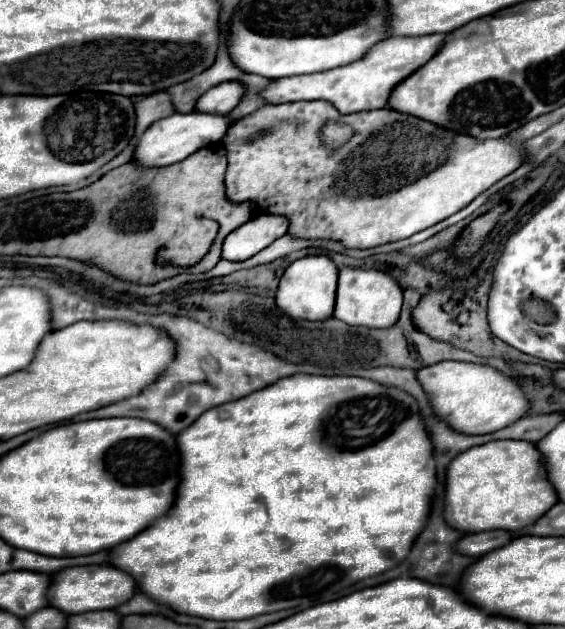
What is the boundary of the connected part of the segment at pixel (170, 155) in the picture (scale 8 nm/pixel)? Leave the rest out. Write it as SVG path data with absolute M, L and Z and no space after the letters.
M175 112L173 116L163 118L159 122L155 122L151 128L147 128L147 132L141 136L141 140L135 148L133 160L143 166L167 166L167 164L181 162L195 150L221 142L231 124L233 124L233 120L229 114L207 114L207 112L181 114L181 112Z

